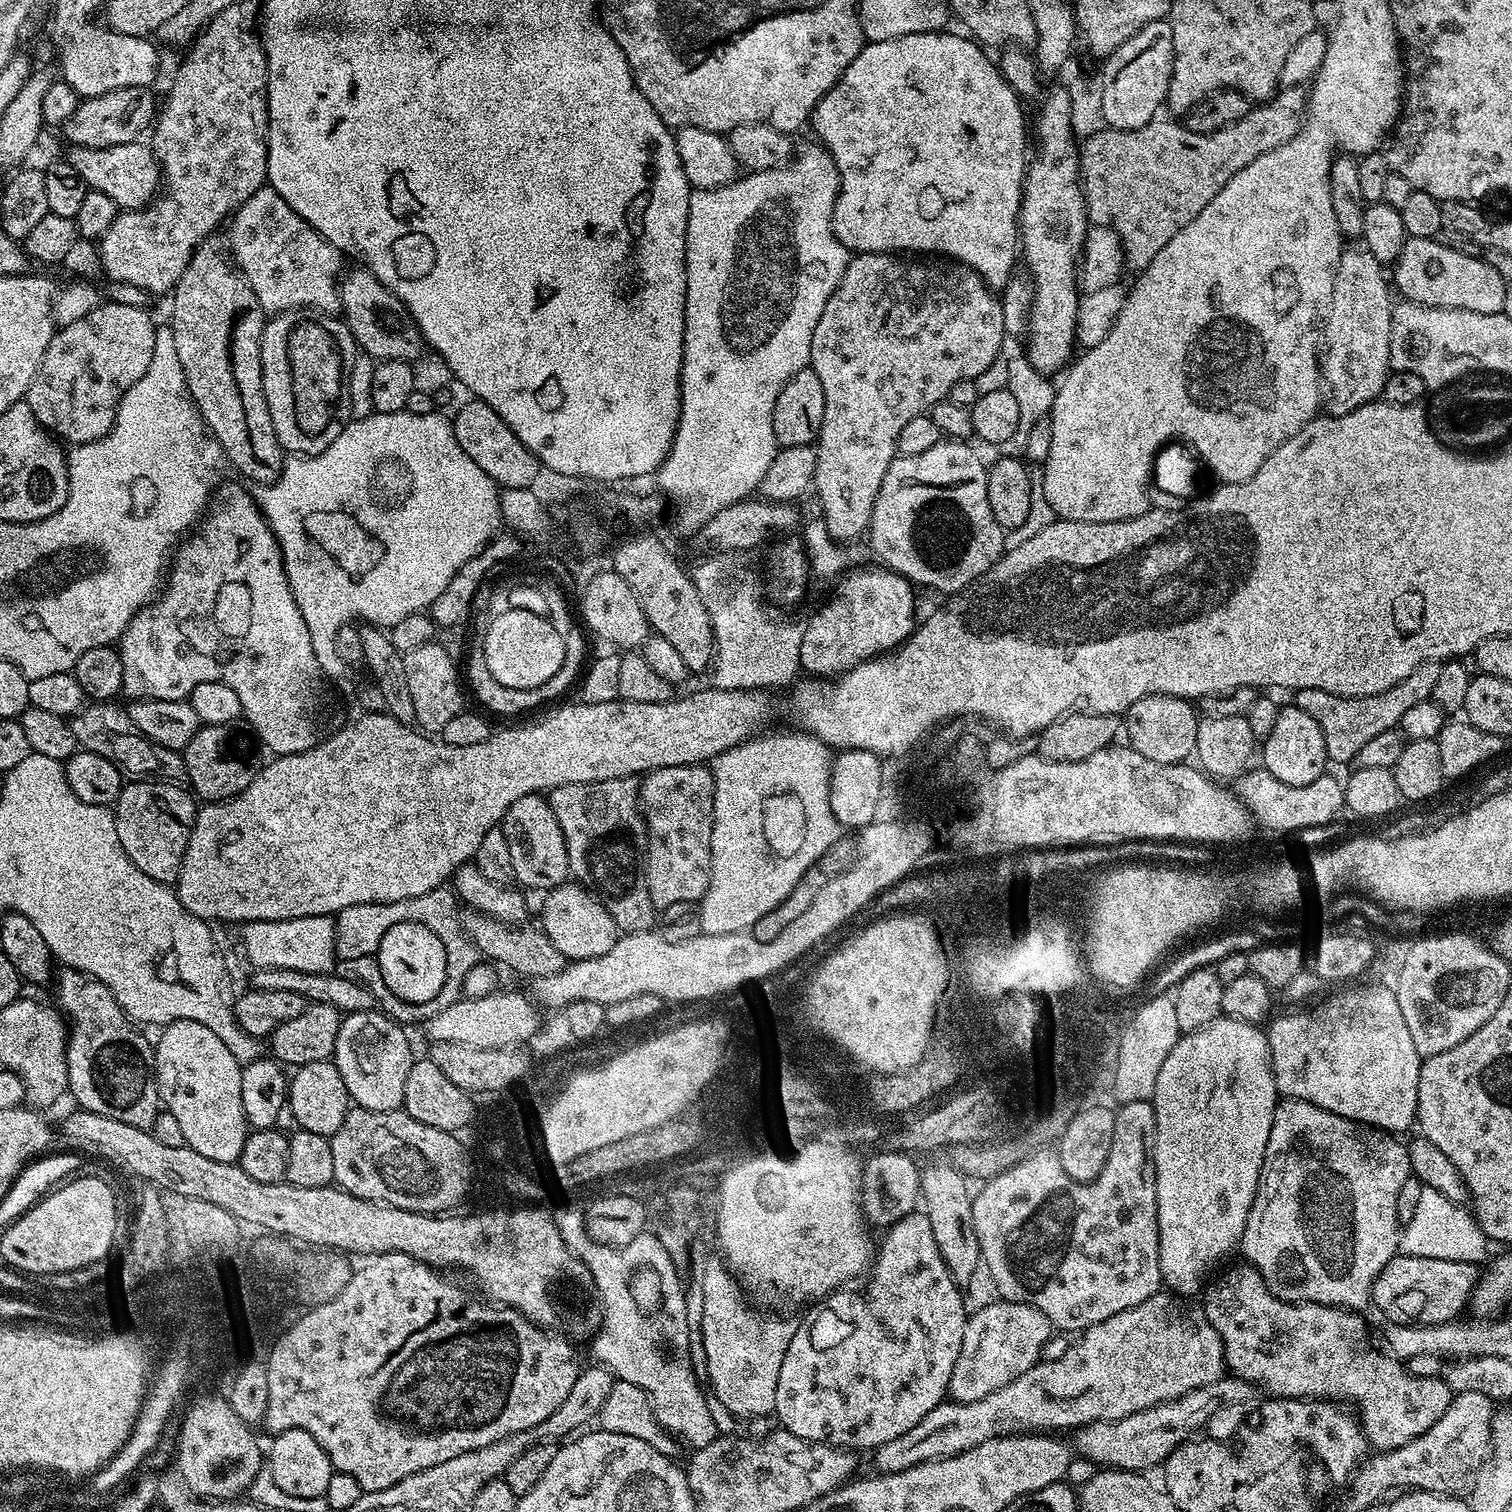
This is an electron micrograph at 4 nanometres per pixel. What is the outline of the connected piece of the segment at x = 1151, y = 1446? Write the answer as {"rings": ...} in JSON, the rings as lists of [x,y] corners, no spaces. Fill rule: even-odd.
{"rings":[[[1228,1374],[1210,1386],[1190,1390],[1176,1400],[1167,1400],[1121,1420],[1094,1420],[1091,1424],[1083,1425],[1075,1433],[1074,1448],[1081,1457],[1092,1460],[1097,1466],[1143,1473],[1148,1470],[1144,1468],[1163,1465],[1181,1444],[1196,1434],[1191,1432],[1198,1431],[1200,1427],[1203,1429],[1208,1424],[1208,1419],[1216,1410],[1234,1403],[1255,1401],[1256,1395],[1258,1392],[1253,1385]]]}

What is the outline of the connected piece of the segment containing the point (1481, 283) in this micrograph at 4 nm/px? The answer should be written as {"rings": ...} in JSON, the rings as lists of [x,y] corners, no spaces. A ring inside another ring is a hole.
{"rings":[[[1436,238],[1405,239],[1404,248],[1394,265],[1395,291],[1400,291],[1405,301],[1425,304],[1431,308],[1470,310],[1474,314],[1503,312],[1506,286],[1502,282],[1502,274],[1498,274],[1498,270],[1494,270],[1487,259],[1479,260],[1468,252],[1459,252],[1448,244],[1439,244],[1440,242]]]}

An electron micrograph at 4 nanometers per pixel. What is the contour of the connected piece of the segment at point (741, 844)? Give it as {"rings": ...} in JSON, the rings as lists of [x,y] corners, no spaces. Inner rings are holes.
{"rings":[[[791,730],[792,732],[772,732],[757,735],[730,750],[726,750],[711,761],[712,777],[714,778],[714,814],[712,815],[712,833],[710,834],[710,846],[712,847],[712,873],[710,874],[710,886],[706,890],[704,899],[699,901],[700,926],[707,934],[730,934],[731,932],[743,932],[751,929],[751,924],[756,924],[767,912],[772,912],[792,891],[796,883],[808,872],[808,867],[823,854],[827,848],[836,844],[836,839],[842,833],[842,826],[836,820],[830,806],[830,778],[832,777],[833,753],[827,744],[823,744],[817,736],[809,736],[803,730]]]}

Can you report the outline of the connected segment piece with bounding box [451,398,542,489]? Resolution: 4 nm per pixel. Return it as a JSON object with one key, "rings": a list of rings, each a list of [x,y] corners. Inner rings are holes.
{"rings":[[[472,398],[469,401],[469,404],[462,405],[460,409],[457,407],[456,416],[451,417],[454,438],[458,438],[458,446],[462,446],[465,454],[481,470],[486,470],[486,474],[490,474],[490,478],[501,489],[532,488],[540,472],[542,473],[542,465],[536,459],[536,455],[526,450],[522,442],[518,442],[518,434],[514,434],[514,430],[510,430],[510,426],[506,426],[506,422],[502,422],[502,418],[498,418],[498,414],[494,414],[494,410],[486,406],[486,402],[479,398]]]}

